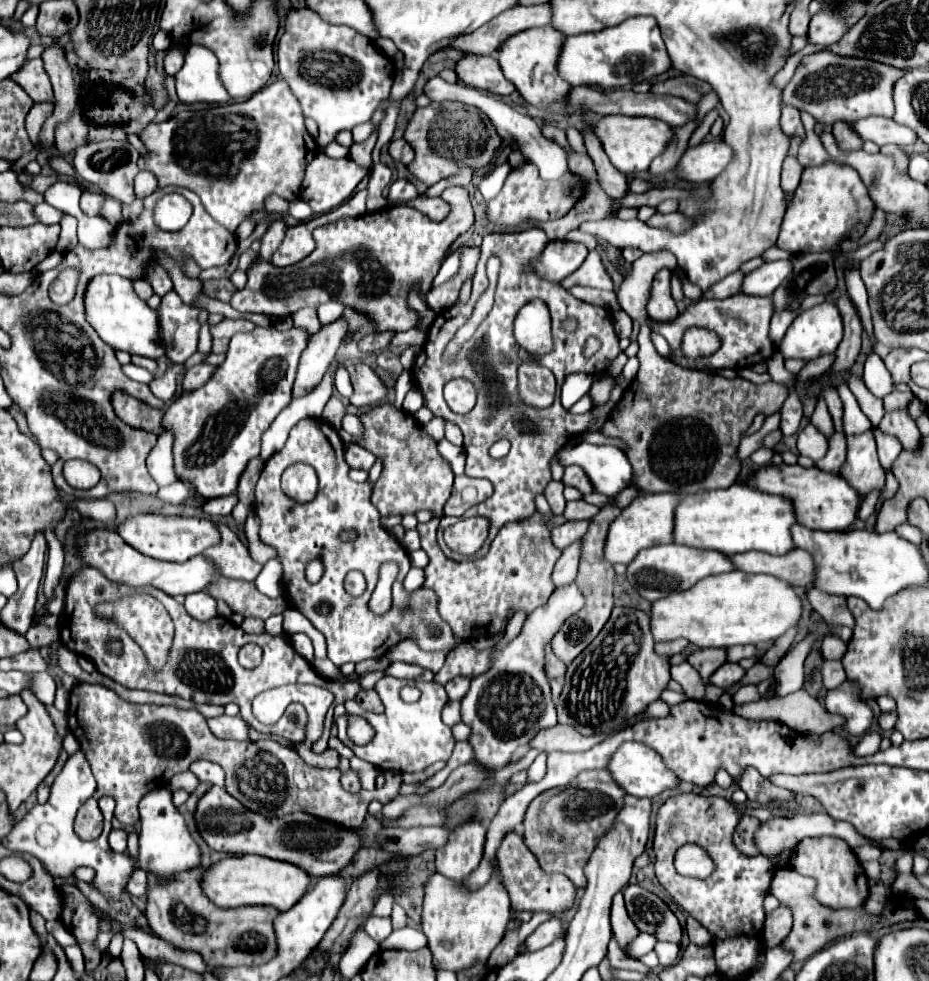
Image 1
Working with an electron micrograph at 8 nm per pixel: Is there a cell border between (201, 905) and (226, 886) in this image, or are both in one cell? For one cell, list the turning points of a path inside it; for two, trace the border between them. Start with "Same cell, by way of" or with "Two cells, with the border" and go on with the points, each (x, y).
Two cells, with the border (210, 865), (210, 868), (204, 873), (202, 887), (213, 904), (224, 909), (240, 908), (241, 906), (272, 906), (280, 913)

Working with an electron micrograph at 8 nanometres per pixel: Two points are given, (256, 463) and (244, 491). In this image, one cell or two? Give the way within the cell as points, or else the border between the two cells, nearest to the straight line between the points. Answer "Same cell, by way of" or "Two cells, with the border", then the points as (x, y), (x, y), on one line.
Same cell, by way of (246, 477)

